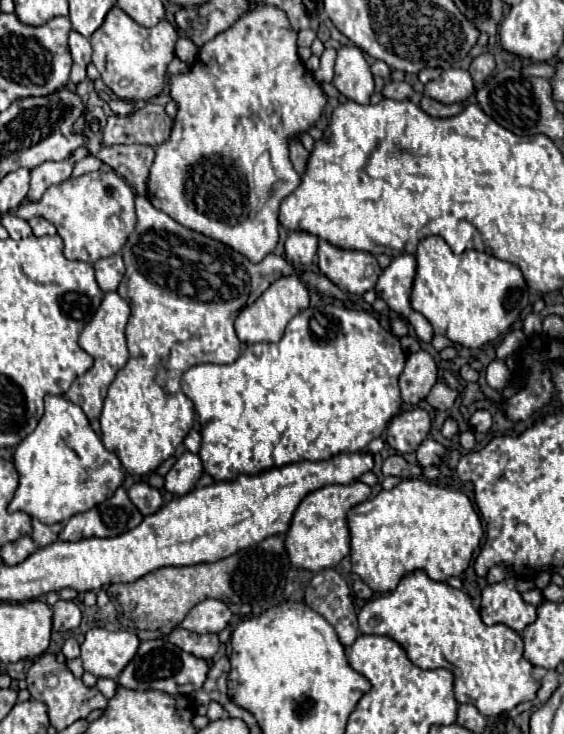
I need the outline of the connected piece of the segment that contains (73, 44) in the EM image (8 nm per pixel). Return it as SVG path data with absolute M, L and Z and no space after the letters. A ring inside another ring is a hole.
M77 31L69 33L69 49L73 55L73 61L81 67L87 67L91 63L91 43L87 37L79 35Z

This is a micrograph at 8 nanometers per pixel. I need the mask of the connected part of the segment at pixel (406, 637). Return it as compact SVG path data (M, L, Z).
M413 571L393 593L369 599L359 611L359 631L389 635L421 669L447 667L455 675L455 699L475 705L483 715L509 711L521 701L533 699L539 689L539 681L531 677L533 665L523 659L523 639L507 625L487 627L467 593L429 579L425 571Z

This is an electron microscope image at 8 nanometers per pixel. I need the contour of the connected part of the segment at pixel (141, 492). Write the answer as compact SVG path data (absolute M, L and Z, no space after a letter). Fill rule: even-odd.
M135 483L129 489L129 499L135 503L135 507L143 513L143 515L153 515L161 509L161 493L151 487L149 483Z

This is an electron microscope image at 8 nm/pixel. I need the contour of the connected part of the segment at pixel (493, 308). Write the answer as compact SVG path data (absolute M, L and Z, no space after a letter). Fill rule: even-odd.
M427 237L419 243L415 257L417 275L411 293L411 305L431 323L435 335L443 335L453 343L459 343L463 347L481 347L505 333L515 323L519 313L529 305L529 291L521 271L515 265L493 255L479 251L465 251L461 255L455 255L441 237Z

